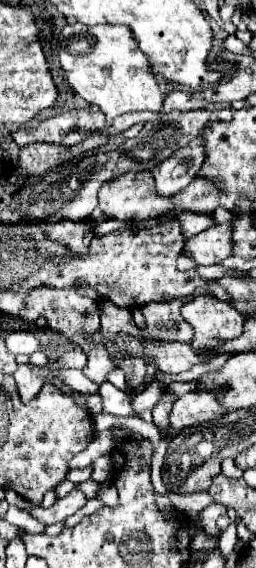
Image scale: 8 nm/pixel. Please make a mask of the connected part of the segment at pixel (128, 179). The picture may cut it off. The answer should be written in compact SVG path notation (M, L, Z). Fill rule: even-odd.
M138 170L138 172L126 172L120 178L114 178L110 182L106 182L100 188L100 208L110 214L116 220L124 220L124 222L144 222L150 218L158 218L162 214L176 214L176 206L172 202L172 198L164 198L158 196L158 192L154 190L154 176L150 170Z

